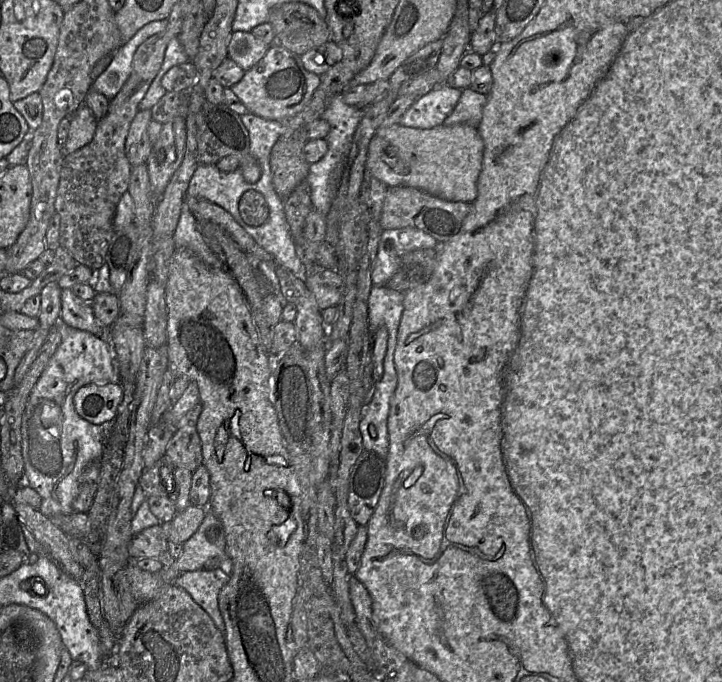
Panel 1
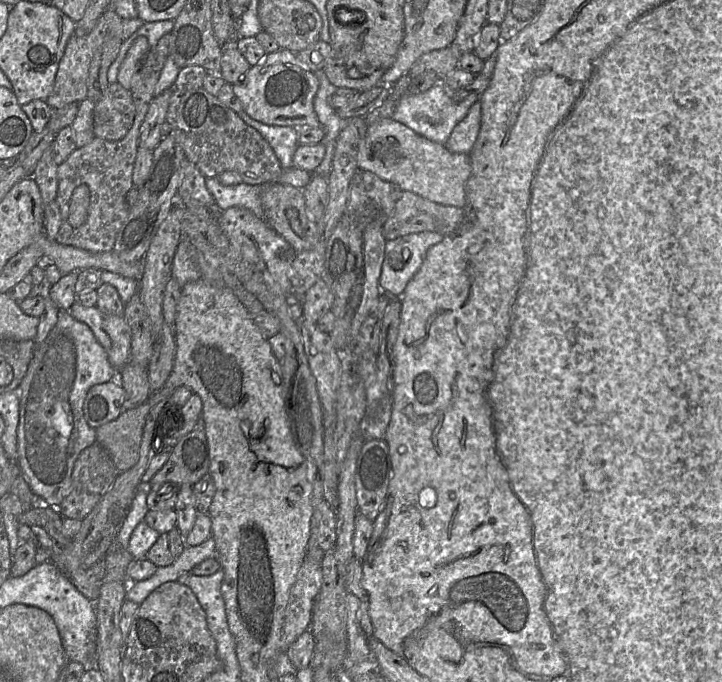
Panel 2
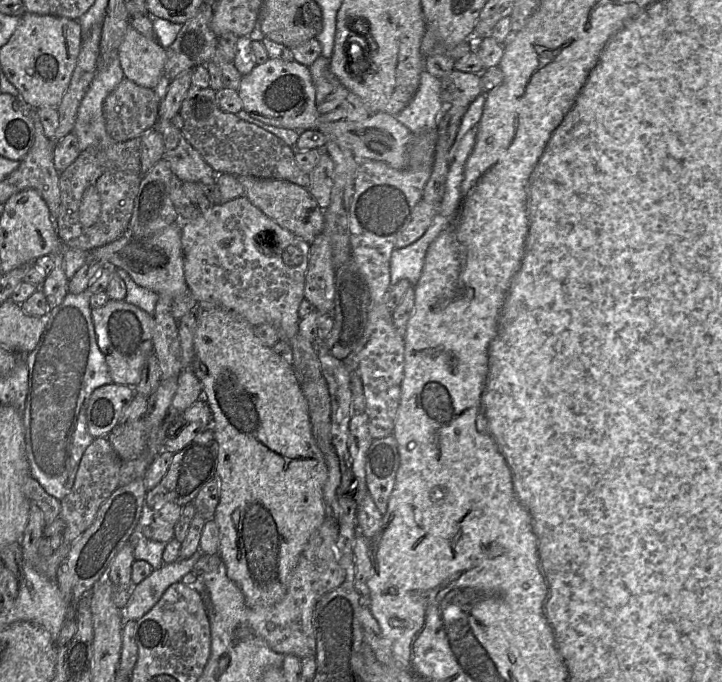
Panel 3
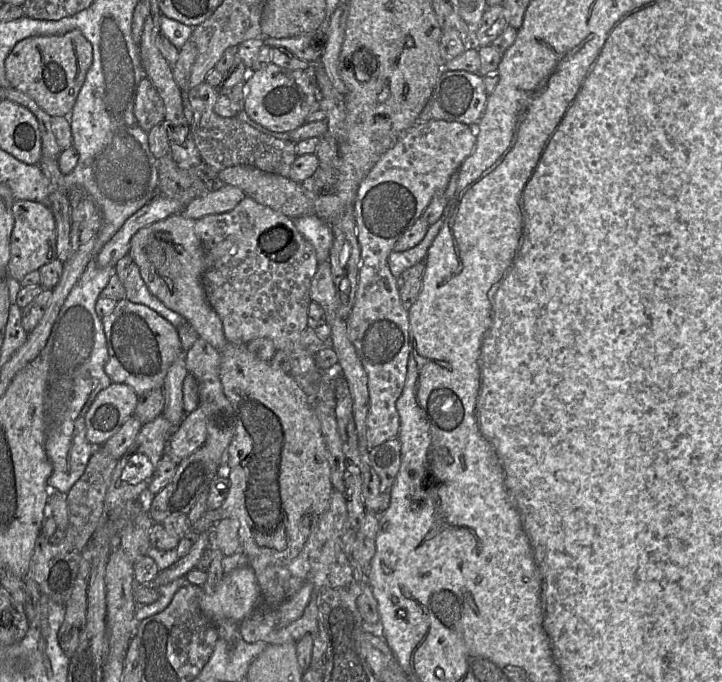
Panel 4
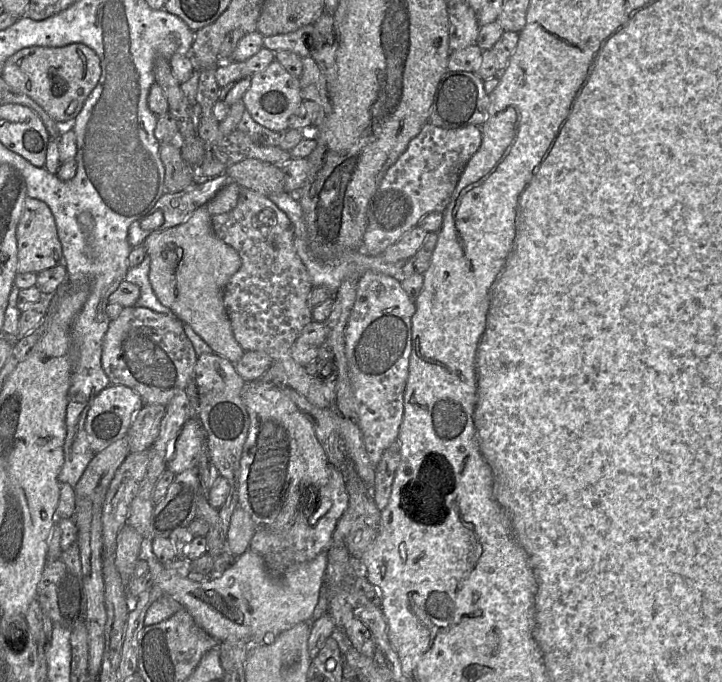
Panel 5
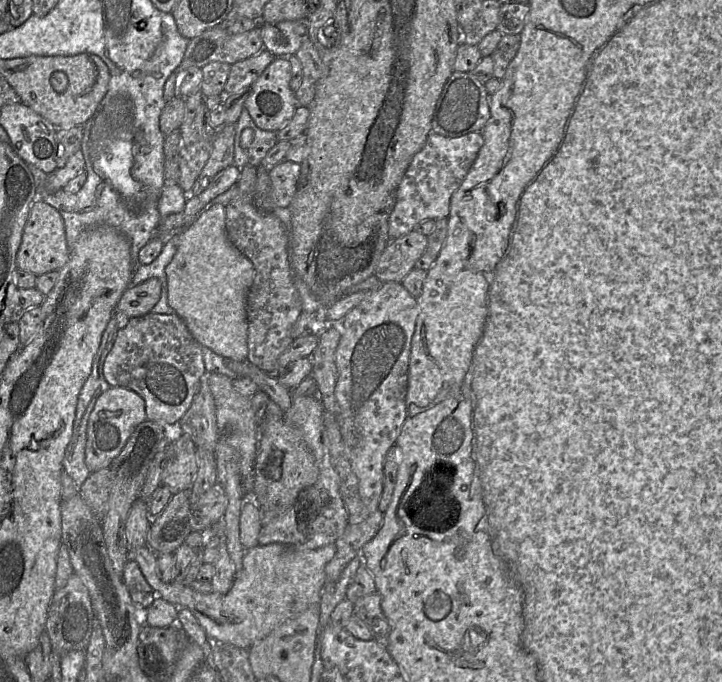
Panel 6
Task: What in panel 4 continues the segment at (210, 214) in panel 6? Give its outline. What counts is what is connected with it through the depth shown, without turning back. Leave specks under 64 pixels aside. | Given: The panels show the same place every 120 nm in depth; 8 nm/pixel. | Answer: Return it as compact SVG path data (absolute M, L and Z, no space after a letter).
M175 214L141 228L131 238L128 255L139 267L152 295L183 316L200 338L221 351L228 341L220 317L207 301L202 277L221 257L235 254L237 246L234 239L227 238L207 250L197 237L194 226L194 219Z

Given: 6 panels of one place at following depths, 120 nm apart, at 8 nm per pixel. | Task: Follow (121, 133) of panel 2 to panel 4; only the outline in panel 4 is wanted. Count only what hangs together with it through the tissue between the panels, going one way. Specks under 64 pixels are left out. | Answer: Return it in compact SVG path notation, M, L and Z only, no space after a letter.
M144 77L139 83L134 104L134 115L139 126L146 132L164 120L163 100L148 77Z

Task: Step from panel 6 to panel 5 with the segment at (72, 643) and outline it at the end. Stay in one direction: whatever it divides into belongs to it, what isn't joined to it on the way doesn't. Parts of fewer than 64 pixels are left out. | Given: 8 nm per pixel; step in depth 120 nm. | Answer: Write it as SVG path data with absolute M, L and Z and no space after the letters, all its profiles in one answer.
M78 541L62 551L55 561L46 561L37 585L37 599L44 613L55 624L69 630L86 624L86 596L84 593L80 547Z

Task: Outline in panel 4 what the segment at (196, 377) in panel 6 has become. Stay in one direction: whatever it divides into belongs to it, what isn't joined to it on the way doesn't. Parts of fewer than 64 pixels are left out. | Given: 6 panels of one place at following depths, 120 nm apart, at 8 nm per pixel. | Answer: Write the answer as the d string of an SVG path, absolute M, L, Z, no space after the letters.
M126 298L118 300L113 311L101 318L108 349L104 370L112 382L130 386L138 396L162 389L170 366L179 357L185 358L177 328L148 306Z

